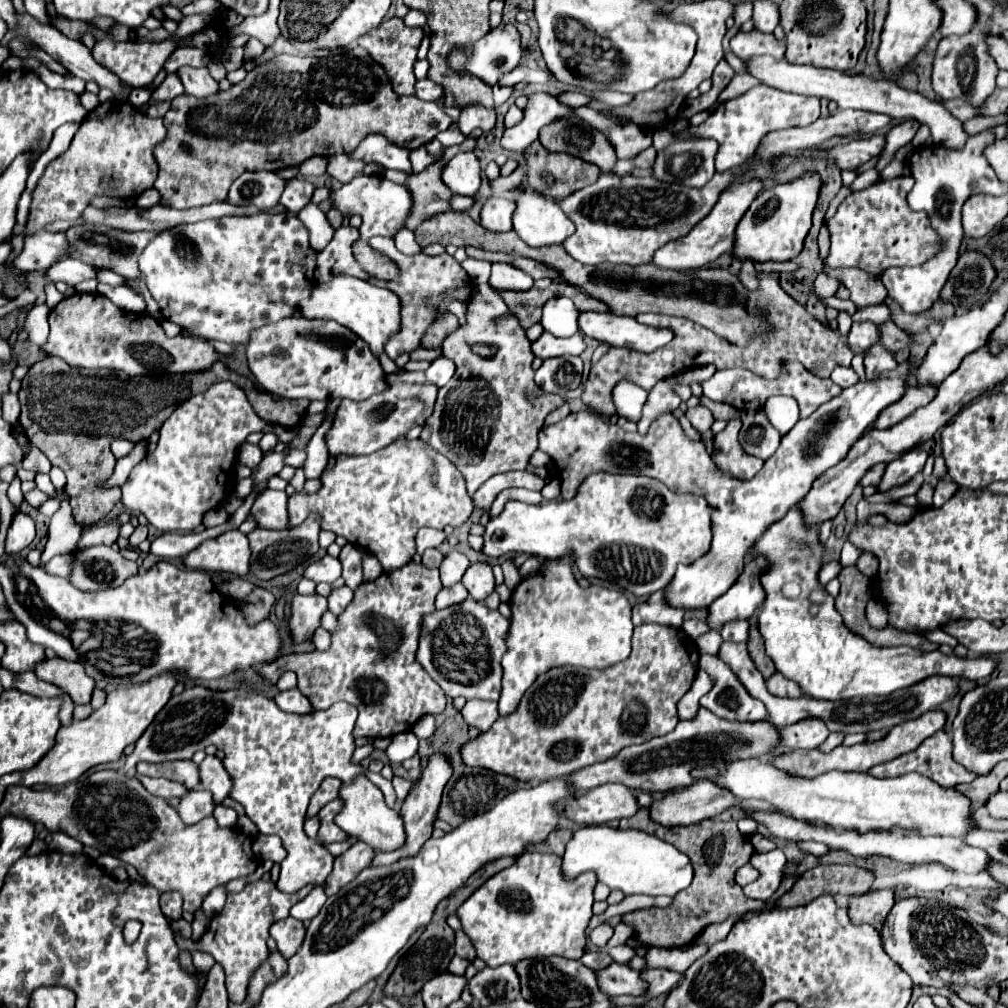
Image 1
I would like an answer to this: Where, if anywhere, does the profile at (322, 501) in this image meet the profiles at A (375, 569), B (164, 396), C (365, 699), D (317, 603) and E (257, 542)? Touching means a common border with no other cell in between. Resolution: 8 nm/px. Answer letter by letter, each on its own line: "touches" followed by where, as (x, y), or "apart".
A: touches (374, 556)
B: apart
C: touches (397, 568)
D: apart
E: touches (307, 518)

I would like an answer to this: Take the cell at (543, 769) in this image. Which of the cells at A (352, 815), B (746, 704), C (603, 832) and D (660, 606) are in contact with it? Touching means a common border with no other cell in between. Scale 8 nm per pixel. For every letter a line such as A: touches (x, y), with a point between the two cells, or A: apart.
A: apart
B: touches (697, 661)
C: apart
D: touches (658, 624)

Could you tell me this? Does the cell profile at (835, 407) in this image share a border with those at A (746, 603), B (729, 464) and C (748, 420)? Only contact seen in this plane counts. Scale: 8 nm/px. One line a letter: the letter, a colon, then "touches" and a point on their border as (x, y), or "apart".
A: touches (734, 581)
B: touches (731, 474)
C: touches (775, 450)

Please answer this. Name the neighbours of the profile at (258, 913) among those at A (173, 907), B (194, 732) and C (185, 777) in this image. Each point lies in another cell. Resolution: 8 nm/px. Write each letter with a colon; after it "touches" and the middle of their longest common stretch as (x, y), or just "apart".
A: apart
B: touches (291, 892)
C: apart

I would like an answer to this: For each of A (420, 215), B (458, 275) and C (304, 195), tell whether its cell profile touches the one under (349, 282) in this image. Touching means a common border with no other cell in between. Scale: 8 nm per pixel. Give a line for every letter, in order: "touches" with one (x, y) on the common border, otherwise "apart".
A: apart
B: touches (399, 314)
C: apart

